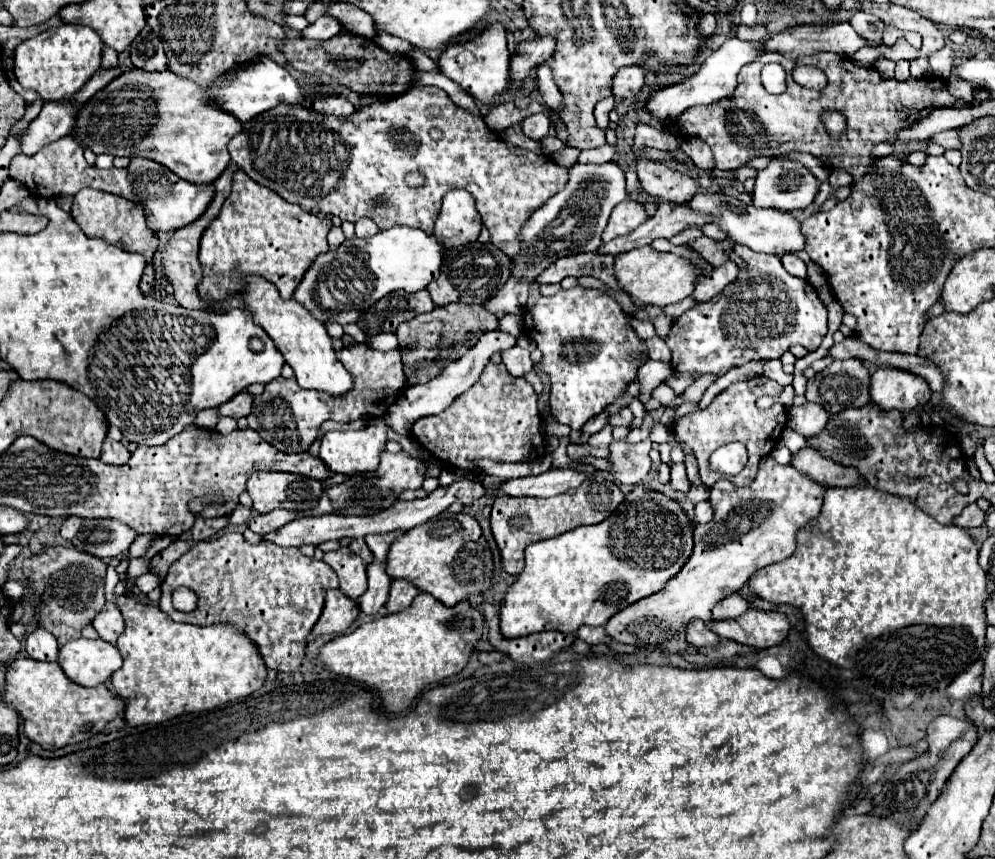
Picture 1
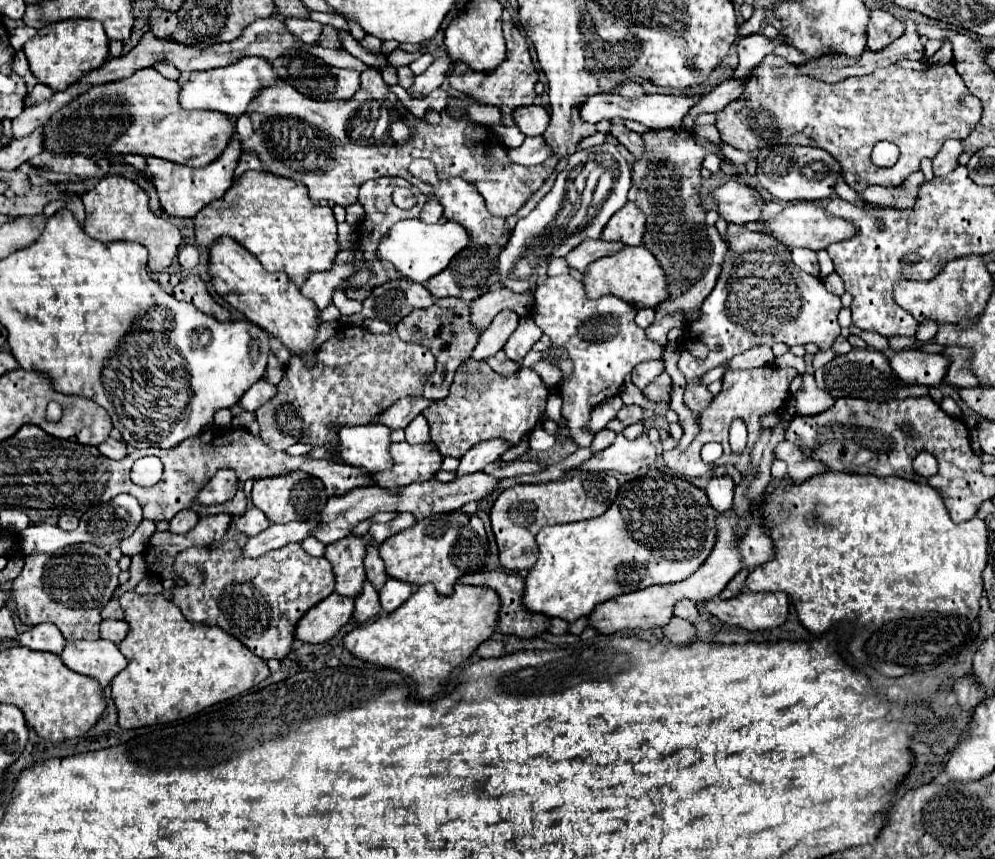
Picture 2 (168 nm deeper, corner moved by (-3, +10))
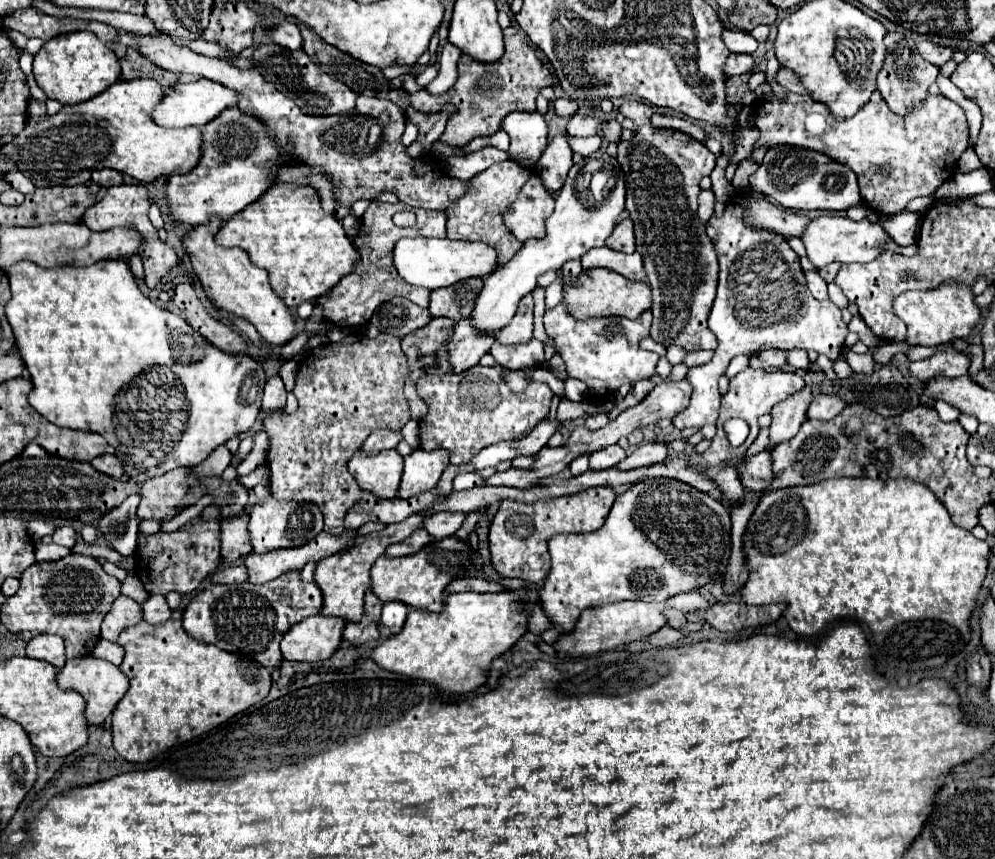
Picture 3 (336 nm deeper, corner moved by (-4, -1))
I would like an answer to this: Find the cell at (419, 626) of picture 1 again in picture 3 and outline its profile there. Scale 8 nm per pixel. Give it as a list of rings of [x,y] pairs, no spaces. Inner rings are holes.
[[[526,585],[516,591],[502,593],[452,593],[446,595],[444,611],[428,613],[428,611],[408,611],[408,619],[404,623],[402,633],[386,639],[372,651],[372,659],[386,671],[416,677],[440,685],[450,695],[464,695],[474,691],[476,687],[488,681],[490,663],[506,653],[514,643],[528,631],[528,619],[532,615],[534,603],[538,601],[540,585]]]

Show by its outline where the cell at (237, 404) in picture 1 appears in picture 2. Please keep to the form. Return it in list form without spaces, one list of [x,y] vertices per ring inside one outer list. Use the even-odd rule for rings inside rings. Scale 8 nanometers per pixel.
[[[259,380],[241,396],[239,406],[245,412],[255,412],[261,404],[265,404],[269,398],[273,398],[273,392],[275,392],[275,386],[271,386],[267,380]]]

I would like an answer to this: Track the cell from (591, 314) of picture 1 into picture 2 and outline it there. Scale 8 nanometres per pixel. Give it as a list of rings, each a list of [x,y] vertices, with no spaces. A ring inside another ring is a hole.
[[[555,276],[555,278],[547,278],[545,284],[541,284],[535,290],[535,306],[531,312],[533,322],[543,330],[543,334],[549,336],[551,340],[551,348],[547,352],[543,352],[543,358],[553,356],[553,364],[559,368],[561,360],[567,358],[573,364],[573,374],[571,376],[563,376],[559,380],[559,396],[563,400],[563,408],[561,414],[569,420],[569,428],[571,428],[571,438],[579,444],[579,446],[589,446],[593,440],[593,434],[589,434],[585,430],[587,422],[589,422],[589,414],[595,406],[599,406],[601,402],[605,402],[607,398],[613,398],[619,394],[625,376],[639,364],[645,360],[655,360],[663,354],[663,348],[657,342],[651,342],[645,336],[645,330],[639,328],[635,324],[635,308],[631,304],[627,304],[625,300],[617,298],[617,296],[601,296],[595,300],[589,300],[585,294],[585,286],[583,282],[575,280],[573,276]]]

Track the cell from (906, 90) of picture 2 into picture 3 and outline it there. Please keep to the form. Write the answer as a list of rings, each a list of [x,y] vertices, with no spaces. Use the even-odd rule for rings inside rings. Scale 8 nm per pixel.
[[[874,91],[874,99],[870,99],[870,103],[866,103],[866,107],[862,107],[862,111],[858,111],[858,115],[850,119],[832,117],[826,105],[816,103],[808,94],[788,92],[787,97],[786,101],[774,97],[772,101],[758,105],[756,127],[762,135],[756,143],[756,149],[762,145],[796,145],[822,151],[832,159],[838,159],[838,163],[850,167],[858,175],[862,201],[878,213],[900,213],[908,201],[934,195],[934,191],[954,175],[956,161],[968,149],[968,123],[964,109],[944,95],[928,95],[926,103],[918,105],[906,119],[890,113],[886,101],[882,99],[882,95],[878,95],[878,91]],[[878,169],[886,169],[888,173],[882,175],[878,173]]]

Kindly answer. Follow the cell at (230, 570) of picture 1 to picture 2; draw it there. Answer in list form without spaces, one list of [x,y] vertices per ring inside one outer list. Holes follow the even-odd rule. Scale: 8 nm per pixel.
[[[227,540],[217,548],[191,546],[177,554],[173,572],[187,582],[185,588],[173,586],[173,604],[189,622],[215,624],[231,632],[263,660],[283,660],[293,648],[297,622],[335,590],[329,560],[309,556],[301,544],[287,544],[259,558],[245,558],[237,540]]]

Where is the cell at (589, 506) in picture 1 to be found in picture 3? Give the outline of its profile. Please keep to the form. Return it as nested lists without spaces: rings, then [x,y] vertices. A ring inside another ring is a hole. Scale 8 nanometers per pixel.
[[[592,487],[576,495],[548,501],[520,503],[502,501],[490,525],[492,565],[500,577],[516,577],[526,583],[540,583],[550,571],[548,539],[558,533],[590,533],[604,525],[616,495],[610,487]]]

